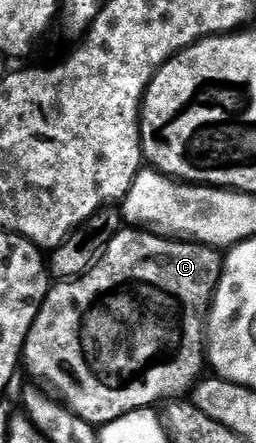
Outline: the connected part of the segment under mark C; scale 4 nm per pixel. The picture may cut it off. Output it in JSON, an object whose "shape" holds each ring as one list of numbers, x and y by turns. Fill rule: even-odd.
{"shape":[[122,229,112,238,110,245,106,245,104,254,85,275,49,286,46,301,42,309,38,309,38,317,34,317,34,325,30,325,30,333,26,337,22,360,23,370,25,372,28,370,28,375,32,378,29,380,47,389,68,410,93,425,103,425,131,411,151,408,154,405,152,403,158,399,162,401,167,397,183,396,201,378,200,370,205,370,206,367,206,316,216,292,216,282,220,279,221,266,221,252,217,248,208,247,205,243,170,239,143,229]]}

